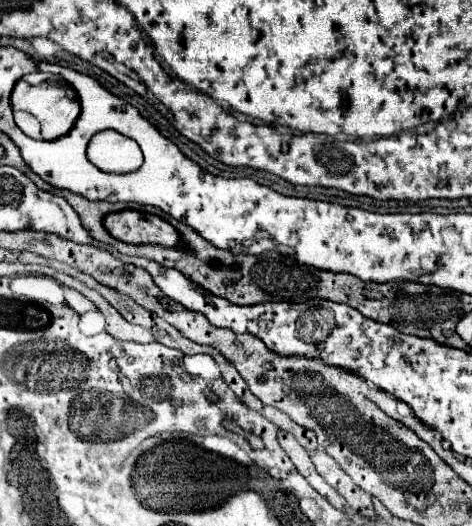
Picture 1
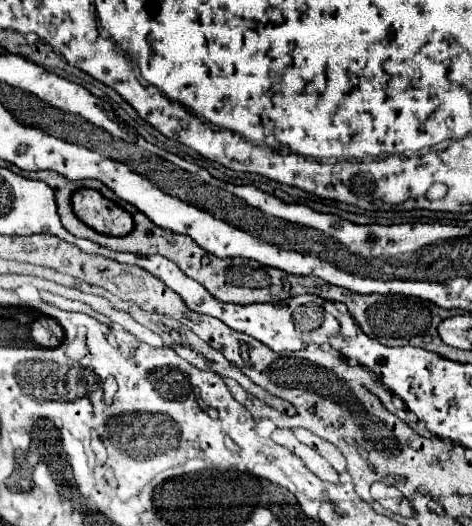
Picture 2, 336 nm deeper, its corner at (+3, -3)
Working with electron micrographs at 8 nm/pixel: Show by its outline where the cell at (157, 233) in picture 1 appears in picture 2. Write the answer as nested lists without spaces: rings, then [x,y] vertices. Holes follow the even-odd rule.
[[[95,190],[75,192],[73,212],[89,228],[107,236],[125,236],[135,228],[135,222],[127,210],[119,208],[115,202],[103,198]]]

